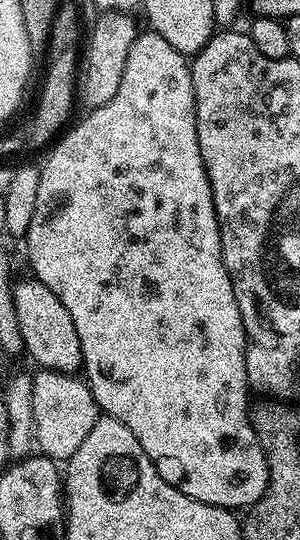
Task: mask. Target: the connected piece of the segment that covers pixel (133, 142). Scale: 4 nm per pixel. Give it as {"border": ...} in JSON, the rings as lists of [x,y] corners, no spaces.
{"border":[[[139,32],[132,47],[128,47],[124,77],[120,79],[120,87],[116,87],[116,95],[112,95],[112,99],[108,99],[104,107],[96,107],[86,116],[88,117],[79,125],[71,124],[49,146],[50,154],[47,155],[46,162],[41,162],[40,187],[36,190],[36,212],[32,214],[32,223],[24,238],[26,253],[30,256],[30,269],[34,272],[31,274],[40,283],[44,283],[44,287],[48,287],[48,291],[52,291],[52,295],[56,295],[56,299],[64,303],[68,315],[72,315],[72,324],[75,325],[76,336],[80,339],[84,380],[90,386],[99,410],[105,416],[120,419],[120,423],[124,423],[124,427],[128,427],[128,431],[136,435],[136,443],[144,447],[144,455],[148,455],[158,474],[168,483],[172,483],[172,487],[184,491],[184,495],[200,499],[200,503],[212,503],[231,511],[252,506],[264,495],[266,484],[270,481],[270,472],[248,416],[246,332],[230,276],[222,262],[218,216],[212,203],[212,187],[208,183],[196,135],[194,88],[187,54],[176,51],[176,47],[168,43],[168,39],[156,32]]]}

